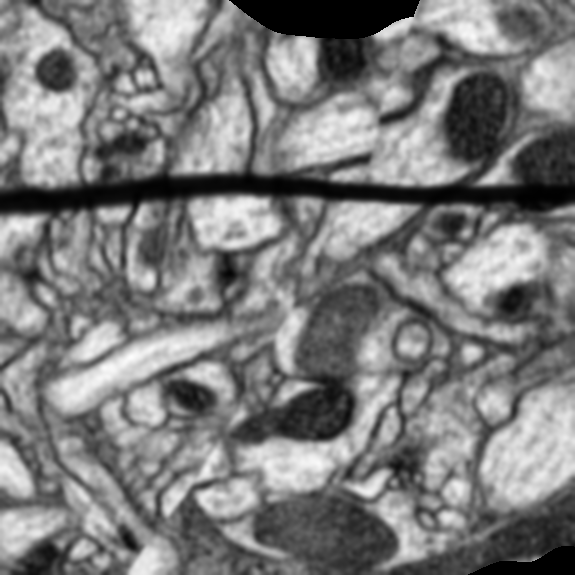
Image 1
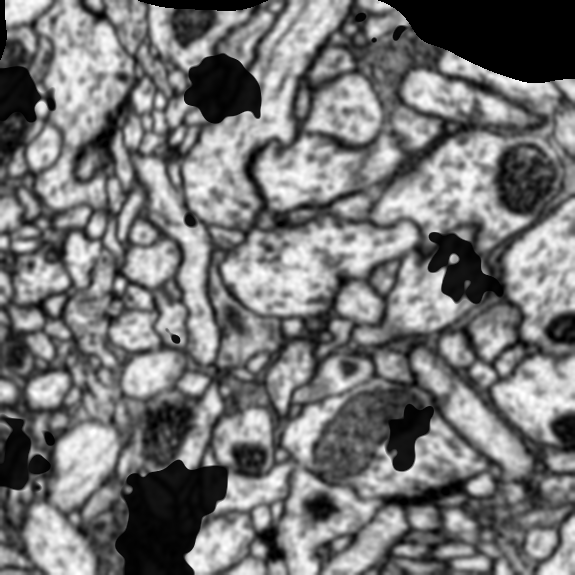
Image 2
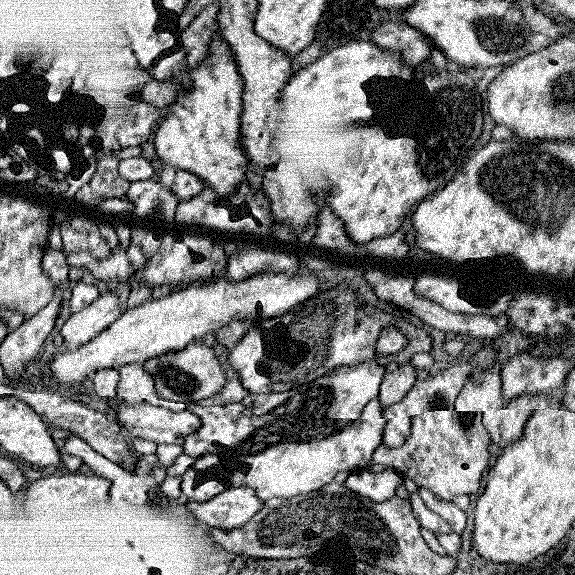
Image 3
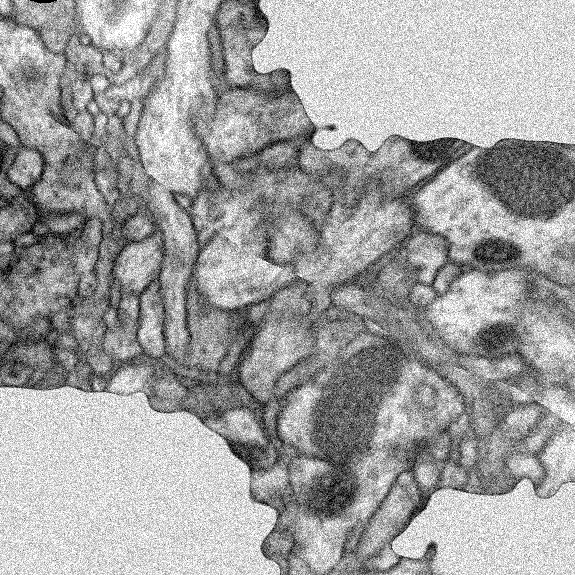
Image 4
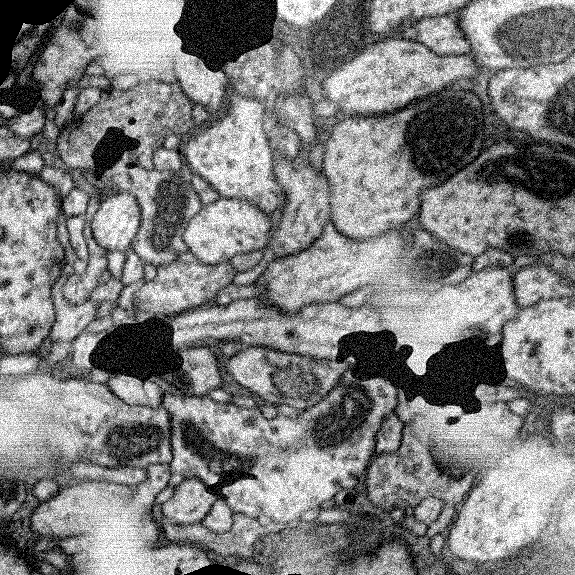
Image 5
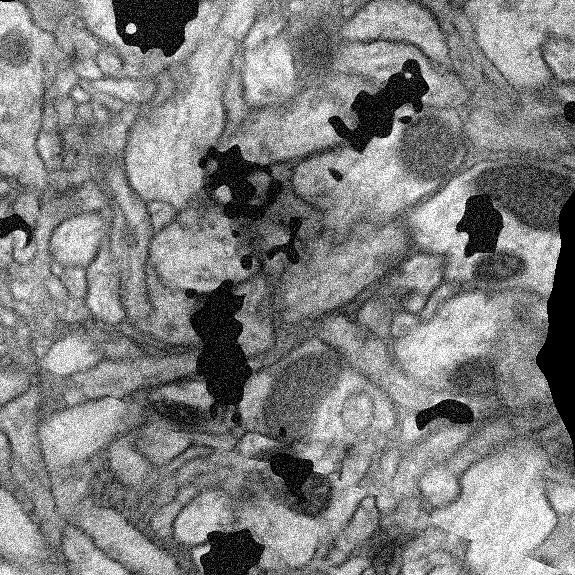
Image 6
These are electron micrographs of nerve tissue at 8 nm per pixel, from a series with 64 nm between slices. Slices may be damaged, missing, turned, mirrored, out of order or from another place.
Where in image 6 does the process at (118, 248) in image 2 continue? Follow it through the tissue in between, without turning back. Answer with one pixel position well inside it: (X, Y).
(13, 97)

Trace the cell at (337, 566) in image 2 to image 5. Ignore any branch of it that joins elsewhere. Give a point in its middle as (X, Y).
(388, 441)

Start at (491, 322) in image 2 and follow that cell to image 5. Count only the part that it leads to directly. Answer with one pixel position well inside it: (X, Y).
(430, 265)

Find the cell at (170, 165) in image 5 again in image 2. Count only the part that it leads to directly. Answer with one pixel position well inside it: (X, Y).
(143, 234)

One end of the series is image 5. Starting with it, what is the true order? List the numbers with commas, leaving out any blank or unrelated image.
5, 3, 1, 6, 4, 2

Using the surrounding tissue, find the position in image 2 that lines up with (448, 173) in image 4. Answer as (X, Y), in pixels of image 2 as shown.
(542, 229)

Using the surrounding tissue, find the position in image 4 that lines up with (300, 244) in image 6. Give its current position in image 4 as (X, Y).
(308, 222)

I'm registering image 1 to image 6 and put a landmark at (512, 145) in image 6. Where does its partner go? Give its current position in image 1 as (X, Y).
(567, 105)

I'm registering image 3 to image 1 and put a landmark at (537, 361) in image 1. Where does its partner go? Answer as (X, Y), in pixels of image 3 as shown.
(522, 357)

